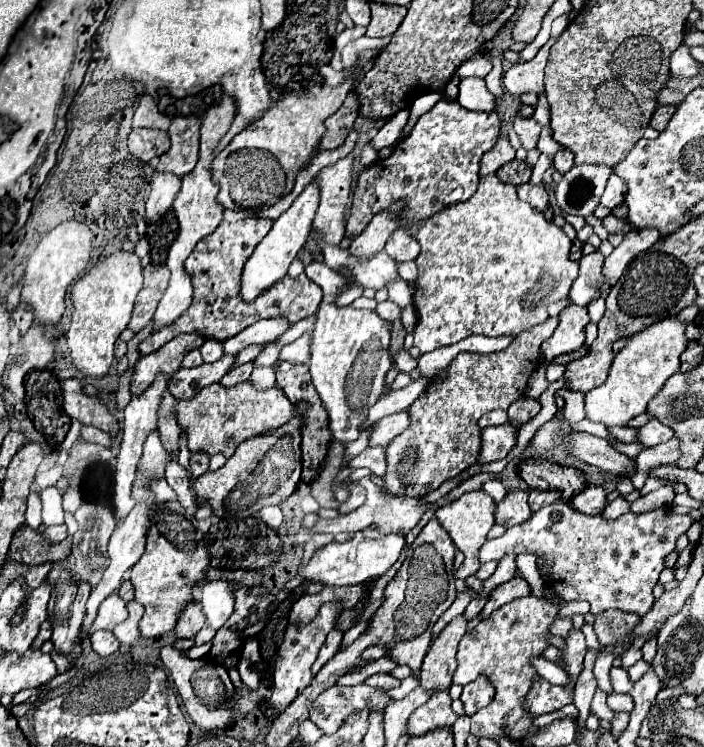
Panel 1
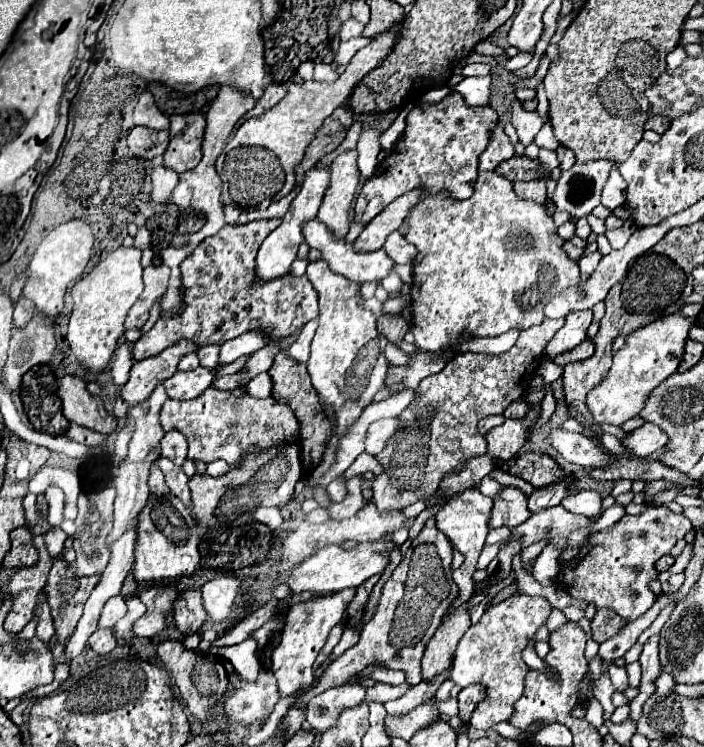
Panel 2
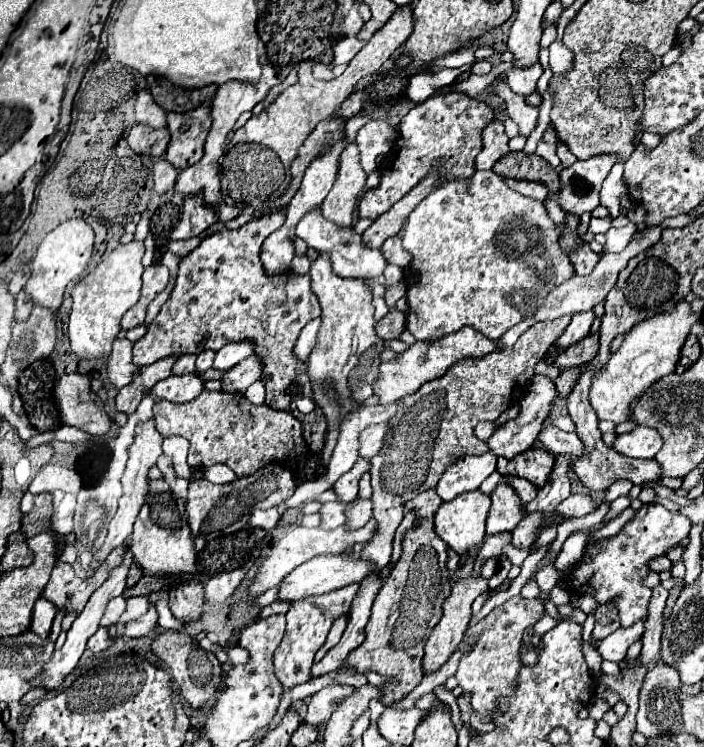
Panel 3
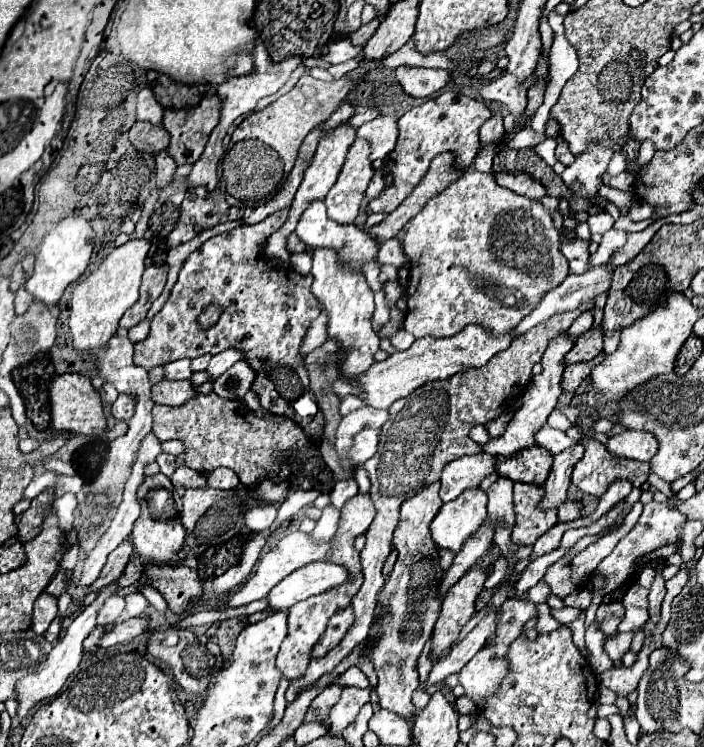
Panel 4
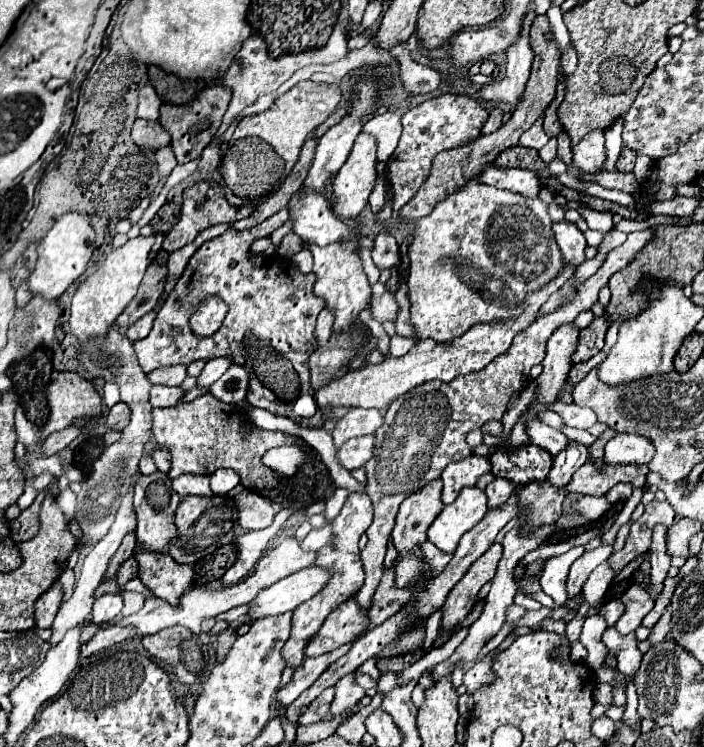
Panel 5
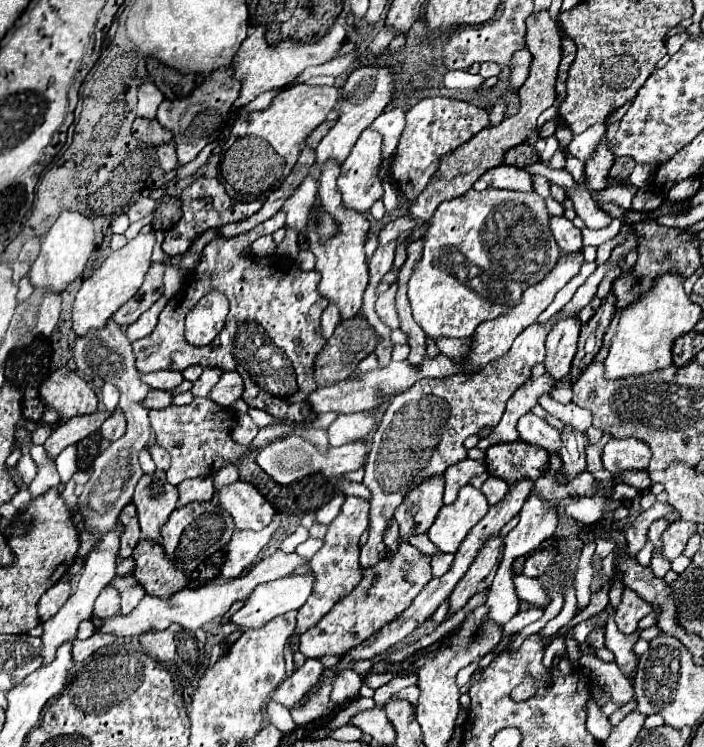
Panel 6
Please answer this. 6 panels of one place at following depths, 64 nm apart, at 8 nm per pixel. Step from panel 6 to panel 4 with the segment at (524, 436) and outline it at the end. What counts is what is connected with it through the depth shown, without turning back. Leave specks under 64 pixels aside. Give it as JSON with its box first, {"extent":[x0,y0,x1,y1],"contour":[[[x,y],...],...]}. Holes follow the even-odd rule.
{"extent":[536,424,578,454],"contour":[[[544,424],[538,434],[536,434],[536,444],[546,448],[550,454],[560,454],[562,450],[568,450],[570,446],[576,446],[578,440],[572,440],[566,432],[562,430],[556,430],[556,428],[550,428],[548,424]]]}

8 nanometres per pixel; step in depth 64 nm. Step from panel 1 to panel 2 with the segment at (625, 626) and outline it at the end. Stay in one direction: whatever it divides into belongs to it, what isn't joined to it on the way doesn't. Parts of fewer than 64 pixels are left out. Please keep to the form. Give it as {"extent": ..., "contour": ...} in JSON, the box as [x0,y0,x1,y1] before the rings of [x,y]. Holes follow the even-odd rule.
{"extent":[592,608,626,644],"contour":[[[602,608],[596,612],[596,616],[592,618],[592,638],[602,644],[606,642],[608,638],[616,636],[622,628],[626,626],[624,618],[618,616],[614,610],[610,608]]]}

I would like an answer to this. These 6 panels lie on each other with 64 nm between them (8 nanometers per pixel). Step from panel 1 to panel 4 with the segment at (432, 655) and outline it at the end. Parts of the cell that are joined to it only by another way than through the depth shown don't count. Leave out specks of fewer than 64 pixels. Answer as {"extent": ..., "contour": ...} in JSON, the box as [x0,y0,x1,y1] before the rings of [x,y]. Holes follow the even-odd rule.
{"extent":[430,548,500,660],"contour":[[[494,548],[494,552],[478,566],[472,566],[444,596],[442,600],[442,612],[438,616],[438,622],[434,626],[434,634],[432,634],[432,650],[430,650],[430,656],[434,656],[436,660],[442,660],[454,646],[454,642],[458,640],[458,634],[462,630],[462,626],[474,616],[474,600],[478,598],[478,594],[484,590],[484,580],[486,580],[486,568],[500,556],[500,550]]]}

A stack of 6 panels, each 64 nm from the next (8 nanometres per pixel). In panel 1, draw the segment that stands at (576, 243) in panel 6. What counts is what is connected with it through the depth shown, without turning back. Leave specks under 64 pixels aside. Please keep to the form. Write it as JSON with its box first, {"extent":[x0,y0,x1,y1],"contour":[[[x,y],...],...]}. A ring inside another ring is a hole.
{"extent":[570,250,604,306],"contour":[[[596,250],[580,258],[580,272],[570,288],[570,300],[576,306],[588,306],[592,300],[602,296],[602,262],[604,256]]]}

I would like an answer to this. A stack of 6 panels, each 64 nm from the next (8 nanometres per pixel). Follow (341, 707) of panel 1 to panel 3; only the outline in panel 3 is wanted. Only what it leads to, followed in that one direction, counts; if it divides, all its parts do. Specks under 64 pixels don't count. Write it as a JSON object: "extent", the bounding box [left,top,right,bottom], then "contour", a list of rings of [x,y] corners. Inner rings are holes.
{"extent":[306,686,354,728],"contour":[[[326,686],[320,692],[312,694],[308,702],[306,722],[316,728],[322,728],[334,714],[334,710],[338,710],[342,700],[348,698],[352,692],[354,686]]]}

